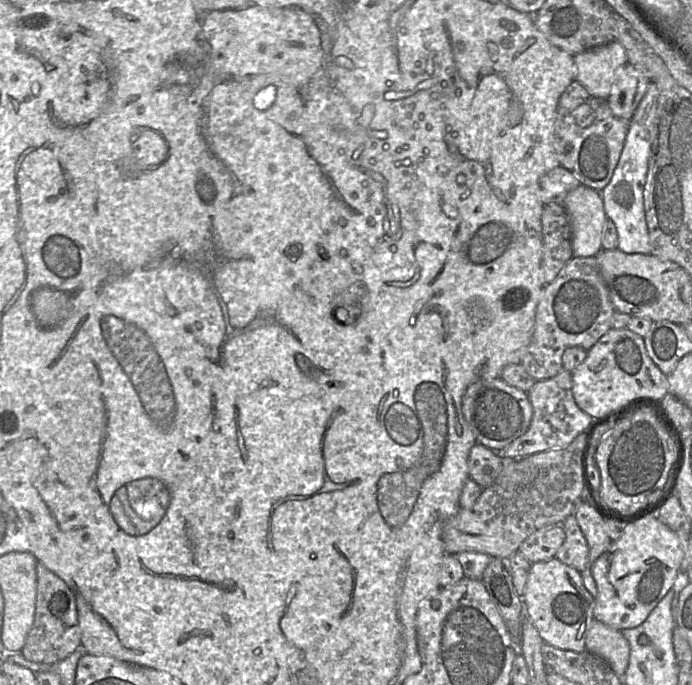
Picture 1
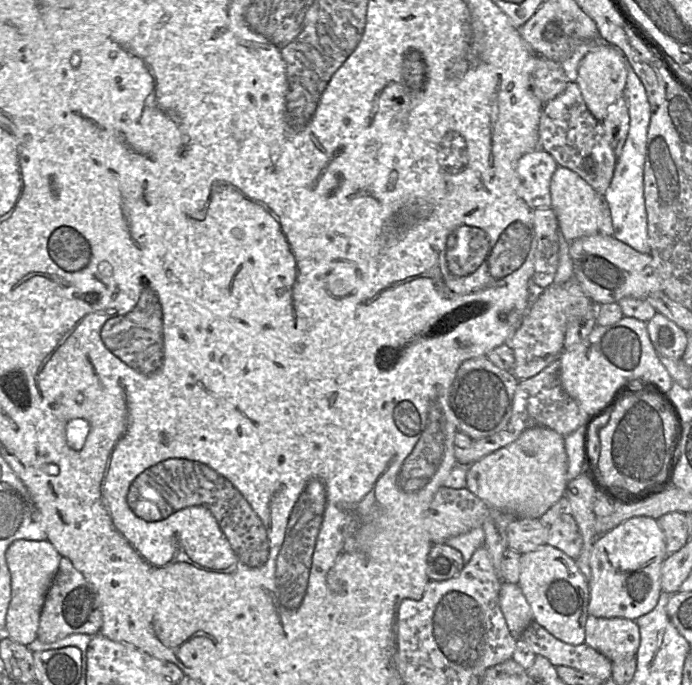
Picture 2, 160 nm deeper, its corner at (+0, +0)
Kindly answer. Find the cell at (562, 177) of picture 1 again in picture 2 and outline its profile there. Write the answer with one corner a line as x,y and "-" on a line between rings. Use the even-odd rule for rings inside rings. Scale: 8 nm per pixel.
538,148
521,156
517,163
518,196
533,210
551,207
550,182
558,164

